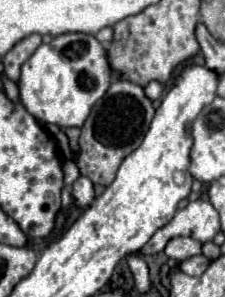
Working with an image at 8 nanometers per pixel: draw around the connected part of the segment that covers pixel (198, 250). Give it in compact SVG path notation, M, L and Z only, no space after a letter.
M172 238L168 242L168 246L164 248L164 252L168 258L182 262L182 260L188 260L192 256L202 254L202 242L198 242L194 238Z

